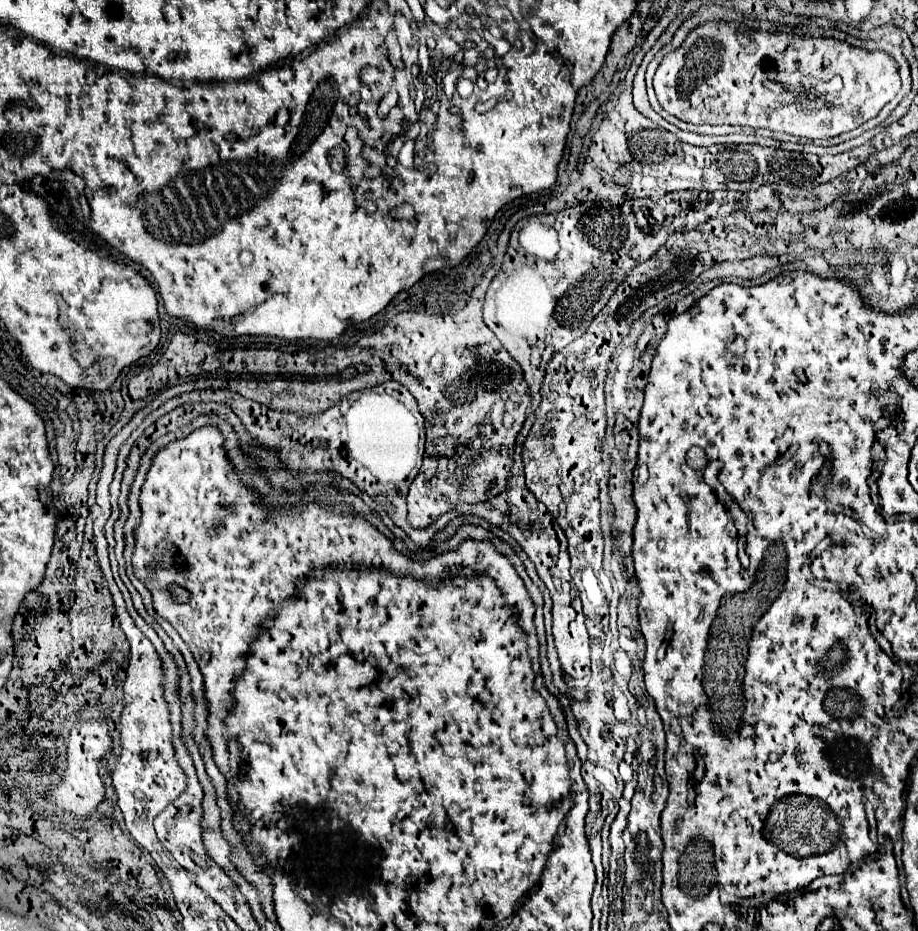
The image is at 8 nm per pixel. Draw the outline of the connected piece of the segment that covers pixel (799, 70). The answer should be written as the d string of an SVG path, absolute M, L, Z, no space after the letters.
M710 19L702 25L698 25L694 31L688 33L688 37L684 39L684 43L664 55L656 75L654 75L654 91L656 97L660 101L660 105L674 117L700 125L700 123L708 123L708 125L746 125L746 127L764 127L764 129L772 129L772 131L782 131L788 135L796 135L796 137L806 137L806 139L826 139L826 137L834 137L846 131L852 131L856 127L860 127L864 121L872 119L878 115L878 111L890 103L896 93L900 89L900 75L898 75L898 63L884 51L866 51L866 49L858 49L846 41L838 41L834 37L808 37L808 35L790 35L790 33L770 33L770 31L754 31L754 29L746 29L744 25L738 23L730 23L730 21L718 21L718 19Z

